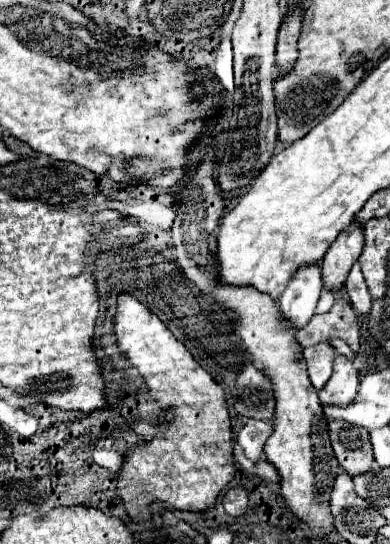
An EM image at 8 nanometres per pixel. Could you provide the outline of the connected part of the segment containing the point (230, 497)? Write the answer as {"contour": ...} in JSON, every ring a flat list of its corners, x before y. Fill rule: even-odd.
{"contour":[[242,487,230,489,230,491,224,495,222,503,224,503,224,509,226,509,228,515,232,515,232,517,242,515,242,513,246,511,246,503,248,503,248,501,246,501,246,489,242,489]]}

